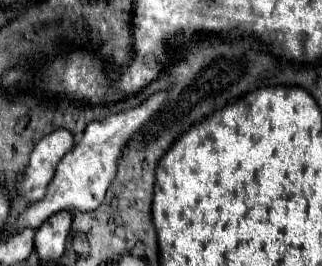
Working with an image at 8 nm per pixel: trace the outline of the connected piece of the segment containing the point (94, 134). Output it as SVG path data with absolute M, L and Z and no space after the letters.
M158 91L150 95L144 103L140 103L138 107L120 111L102 121L92 121L86 127L82 139L76 143L76 147L58 163L56 175L48 187L46 197L34 203L32 207L28 207L20 215L16 227L38 229L50 215L58 211L94 211L102 203L106 189L114 181L114 175L118 171L118 159L122 157L122 151L126 151L126 143L130 143L134 135L138 135L138 131L142 131L142 127L166 105L168 97L170 97L170 91Z

